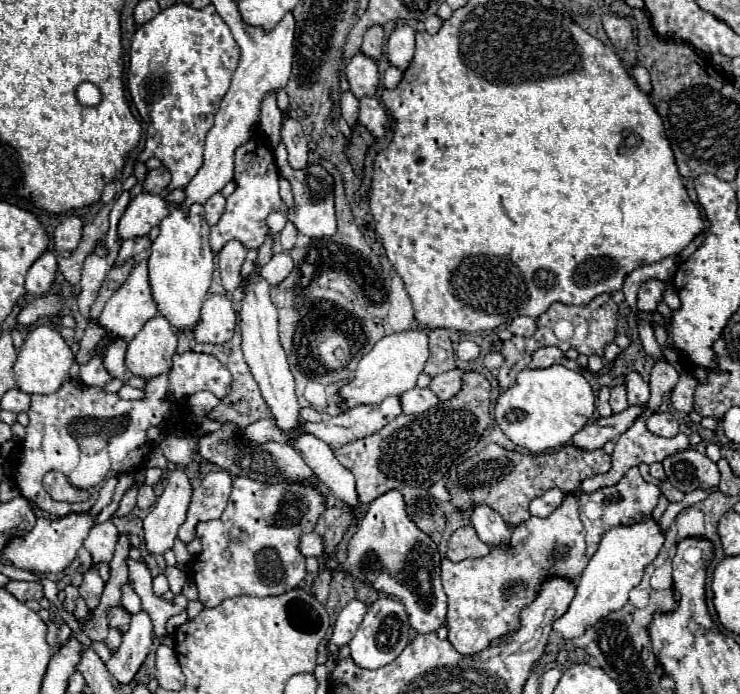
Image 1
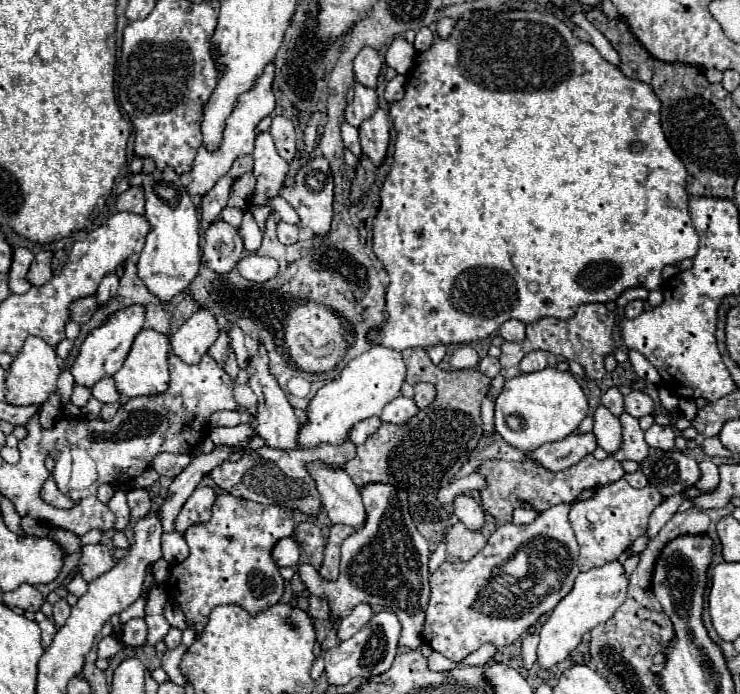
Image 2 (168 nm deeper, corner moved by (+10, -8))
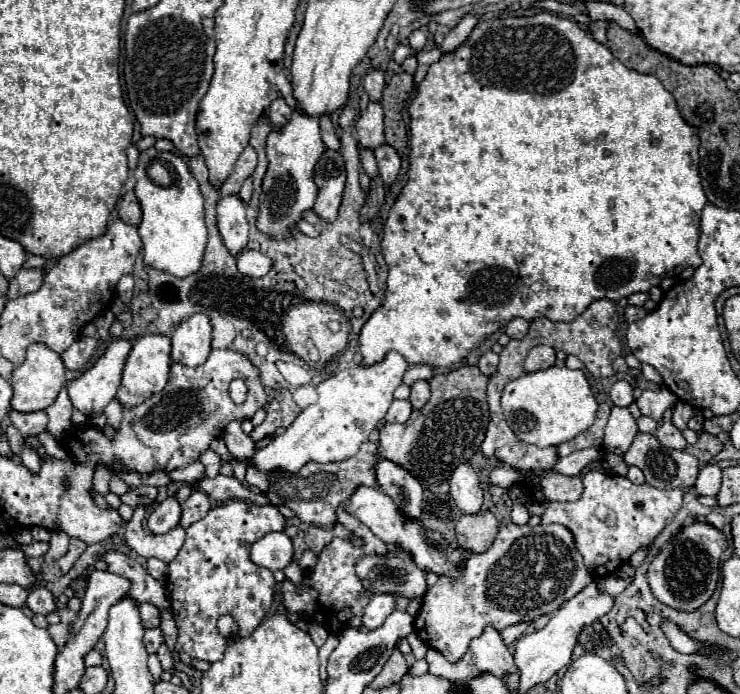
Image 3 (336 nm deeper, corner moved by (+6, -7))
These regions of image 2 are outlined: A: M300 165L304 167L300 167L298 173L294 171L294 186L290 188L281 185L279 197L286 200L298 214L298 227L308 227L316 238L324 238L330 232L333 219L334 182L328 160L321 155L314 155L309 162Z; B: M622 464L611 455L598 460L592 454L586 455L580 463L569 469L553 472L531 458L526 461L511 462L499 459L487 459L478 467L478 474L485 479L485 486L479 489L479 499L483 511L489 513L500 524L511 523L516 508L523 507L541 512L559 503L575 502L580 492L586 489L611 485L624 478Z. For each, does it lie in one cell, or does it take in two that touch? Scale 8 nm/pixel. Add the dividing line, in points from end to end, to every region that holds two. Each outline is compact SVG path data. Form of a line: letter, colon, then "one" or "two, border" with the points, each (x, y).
A: one
B: one

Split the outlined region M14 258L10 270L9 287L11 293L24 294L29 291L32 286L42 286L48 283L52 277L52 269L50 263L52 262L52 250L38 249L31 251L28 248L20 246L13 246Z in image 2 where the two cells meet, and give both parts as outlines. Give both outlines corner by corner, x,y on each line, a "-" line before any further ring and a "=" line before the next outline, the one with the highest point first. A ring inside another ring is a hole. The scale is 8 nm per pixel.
13,246
14,258
10,270
9,287
11,293
24,294
32,287
28,281
28,271
33,260
35,251
20,246
=
38,249
35,251
35,260
33,260
32,265
30,265
30,270
28,271
28,281
30,281
33,286
42,286
50,281
53,272
50,266
52,257
52,250

